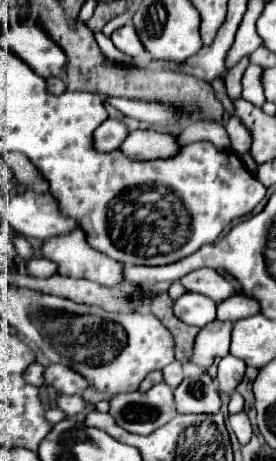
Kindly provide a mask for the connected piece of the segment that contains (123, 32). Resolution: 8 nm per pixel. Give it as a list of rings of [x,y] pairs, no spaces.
[[[125,24],[123,28],[115,30],[115,32],[111,34],[111,40],[113,40],[113,44],[115,44],[123,54],[127,54],[127,56],[141,58],[141,56],[147,52],[147,50],[143,50],[143,46],[141,46],[141,42],[139,42],[139,36],[135,34],[133,24]]]

